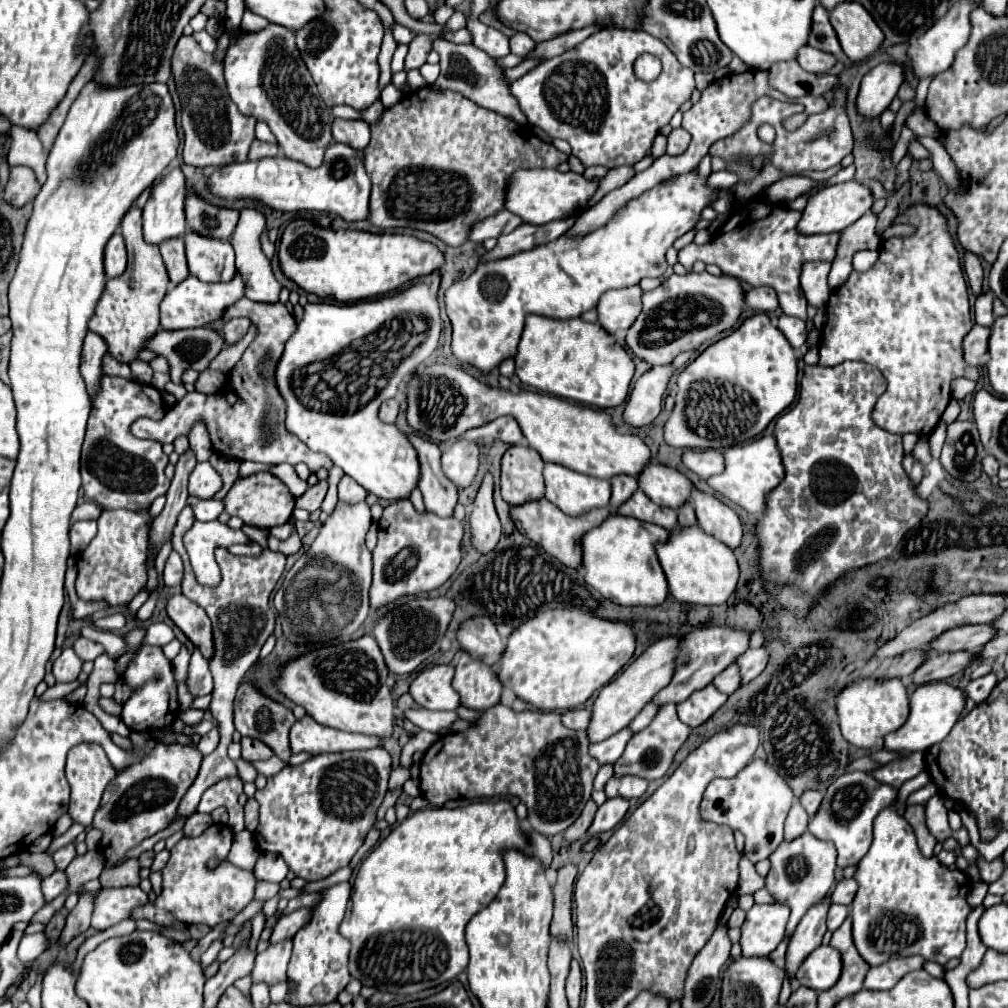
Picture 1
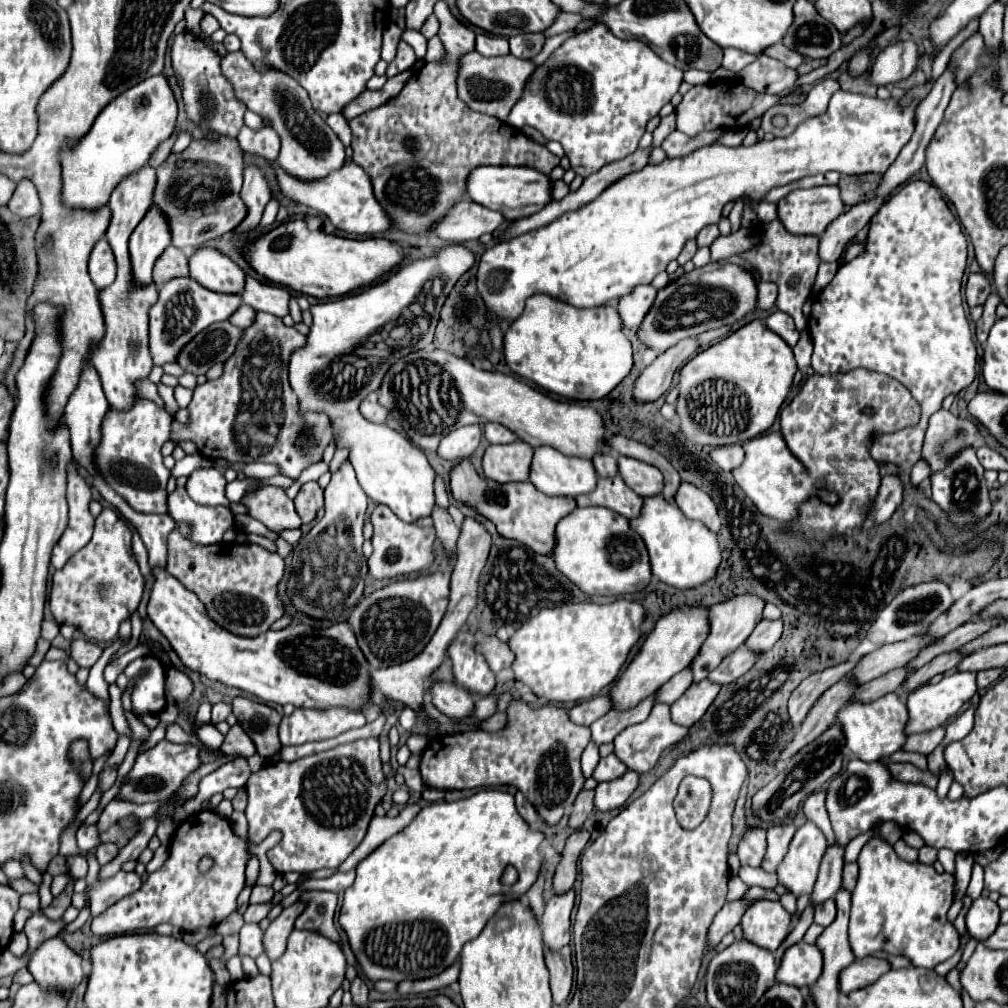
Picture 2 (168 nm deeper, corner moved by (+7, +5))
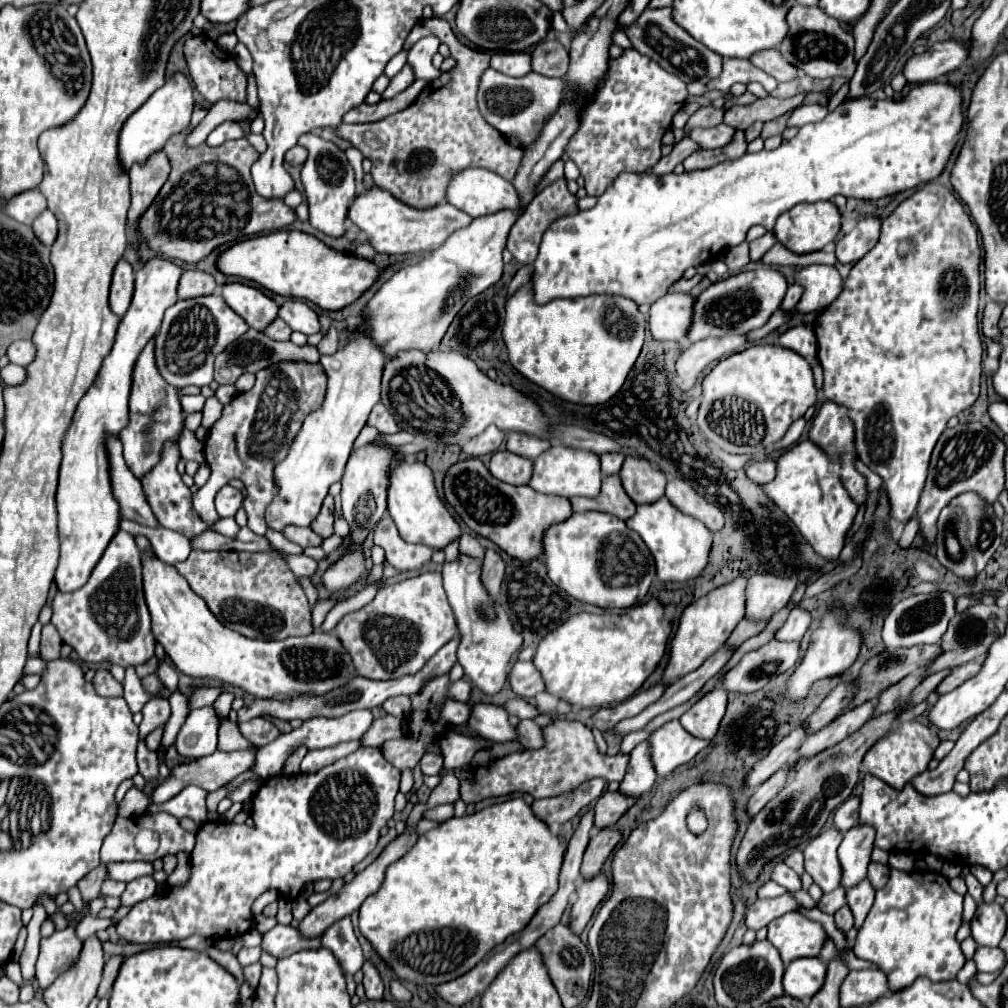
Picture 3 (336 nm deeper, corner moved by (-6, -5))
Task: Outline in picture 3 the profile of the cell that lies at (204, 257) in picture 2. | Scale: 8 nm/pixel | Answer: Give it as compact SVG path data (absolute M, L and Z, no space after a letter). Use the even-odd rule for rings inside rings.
M228 283L222 287L222 297L256 331L264 331L278 317L278 305L250 285Z

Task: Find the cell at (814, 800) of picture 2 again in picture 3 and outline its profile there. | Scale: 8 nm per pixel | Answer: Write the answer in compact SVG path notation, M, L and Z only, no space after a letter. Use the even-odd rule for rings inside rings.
M852 795L834 811L834 825L838 831L846 833L850 827L858 823L858 807L860 807L860 795Z

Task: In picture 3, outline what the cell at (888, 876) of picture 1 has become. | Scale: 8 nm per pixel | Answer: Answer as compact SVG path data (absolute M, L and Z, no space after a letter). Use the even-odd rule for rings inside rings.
M892 869L892 875L884 889L876 891L876 901L858 931L854 955L858 959L874 963L888 979L890 993L902 991L912 985L916 977L928 977L932 981L948 981L954 979L956 973L962 969L964 955L960 951L960 943L956 941L956 931L962 925L962 903L964 897L958 895L940 873L922 871L922 873L904 873Z

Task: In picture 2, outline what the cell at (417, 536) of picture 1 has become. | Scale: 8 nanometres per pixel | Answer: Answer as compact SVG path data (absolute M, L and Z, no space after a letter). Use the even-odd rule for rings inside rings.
M377 505L371 513L371 521L375 527L373 553L367 561L371 577L383 581L383 579L429 571L429 567L435 563L435 553L433 553L433 543L437 539L435 527L417 527L413 523L405 523L387 505Z

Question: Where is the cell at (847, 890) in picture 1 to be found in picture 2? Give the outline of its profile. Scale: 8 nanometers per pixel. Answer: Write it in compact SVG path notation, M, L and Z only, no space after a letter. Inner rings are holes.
M847 863L847 865L843 867L843 883L841 883L841 887L843 887L845 891L853 891L855 881L857 881L857 875L859 875L857 863Z

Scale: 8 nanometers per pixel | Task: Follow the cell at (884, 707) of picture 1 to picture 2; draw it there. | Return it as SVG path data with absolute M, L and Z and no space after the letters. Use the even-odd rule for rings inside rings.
M887 693L871 703L853 701L847 703L845 709L837 713L837 725L843 731L847 747L863 761L879 761L881 757L899 751L901 745L905 743L905 733L903 733L905 723L907 723L907 707L897 697L897 693Z

